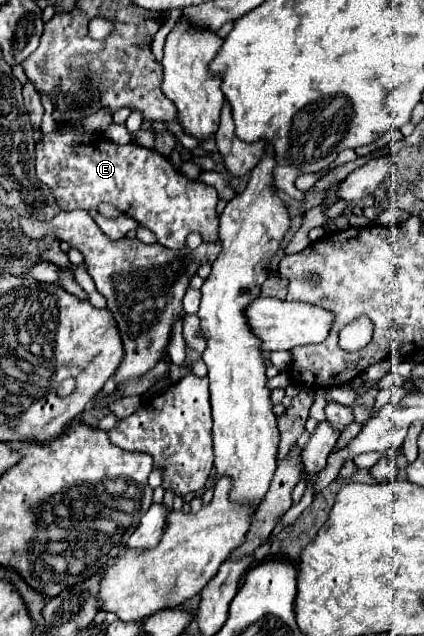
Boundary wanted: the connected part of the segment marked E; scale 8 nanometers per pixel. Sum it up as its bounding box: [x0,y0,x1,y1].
[37,109,219,249]

